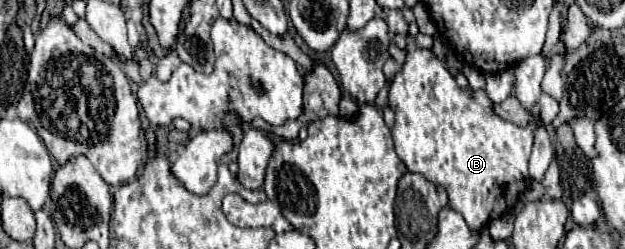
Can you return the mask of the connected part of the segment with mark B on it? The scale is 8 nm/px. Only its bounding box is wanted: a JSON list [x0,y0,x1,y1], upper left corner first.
[389,35,541,233]

